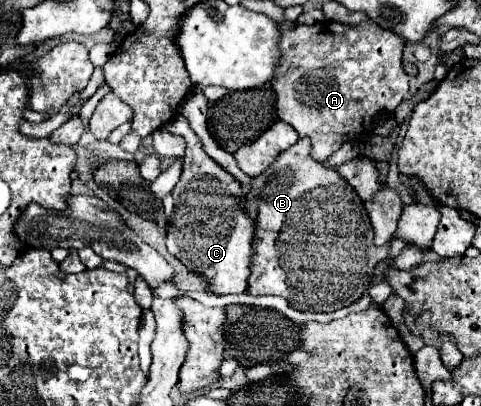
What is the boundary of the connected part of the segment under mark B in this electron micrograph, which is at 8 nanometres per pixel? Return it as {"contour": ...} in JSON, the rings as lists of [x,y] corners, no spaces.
{"contour":[[[194,90],[184,100],[182,114],[200,136],[206,154],[256,194],[258,216],[252,240],[254,254],[250,262],[248,294],[282,296],[294,308],[316,308],[316,312],[332,312],[356,302],[368,290],[374,268],[388,256],[388,248],[374,246],[372,224],[358,194],[334,168],[310,158],[308,138],[284,150],[264,174],[248,178],[238,168],[234,156],[222,150],[210,136],[206,126],[208,100],[200,90]]]}

